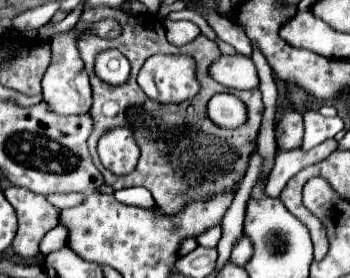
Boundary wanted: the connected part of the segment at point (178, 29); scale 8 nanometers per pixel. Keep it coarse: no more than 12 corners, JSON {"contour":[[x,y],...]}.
{"contour":[[165,19],[169,43],[187,45],[201,33],[191,21]]}

